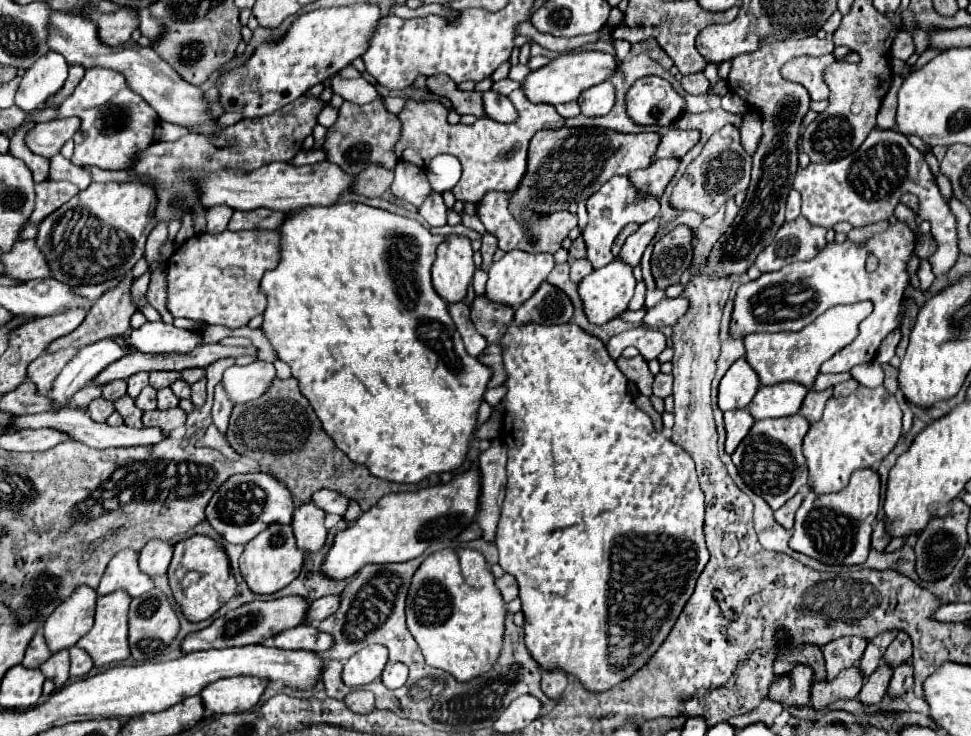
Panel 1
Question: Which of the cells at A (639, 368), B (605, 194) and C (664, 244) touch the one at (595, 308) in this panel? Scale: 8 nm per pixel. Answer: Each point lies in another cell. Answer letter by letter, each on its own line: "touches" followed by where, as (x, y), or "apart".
A: apart
B: touches (605, 265)
C: apart

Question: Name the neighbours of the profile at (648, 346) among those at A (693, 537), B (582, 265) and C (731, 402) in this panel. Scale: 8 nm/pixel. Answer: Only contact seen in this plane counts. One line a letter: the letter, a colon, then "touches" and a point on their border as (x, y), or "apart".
A: touches (608, 352)
B: apart
C: apart

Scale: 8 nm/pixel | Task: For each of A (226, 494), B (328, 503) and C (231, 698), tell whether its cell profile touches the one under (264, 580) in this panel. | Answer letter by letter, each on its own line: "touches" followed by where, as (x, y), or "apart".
A: touches (265, 529)
B: apart
C: apart

